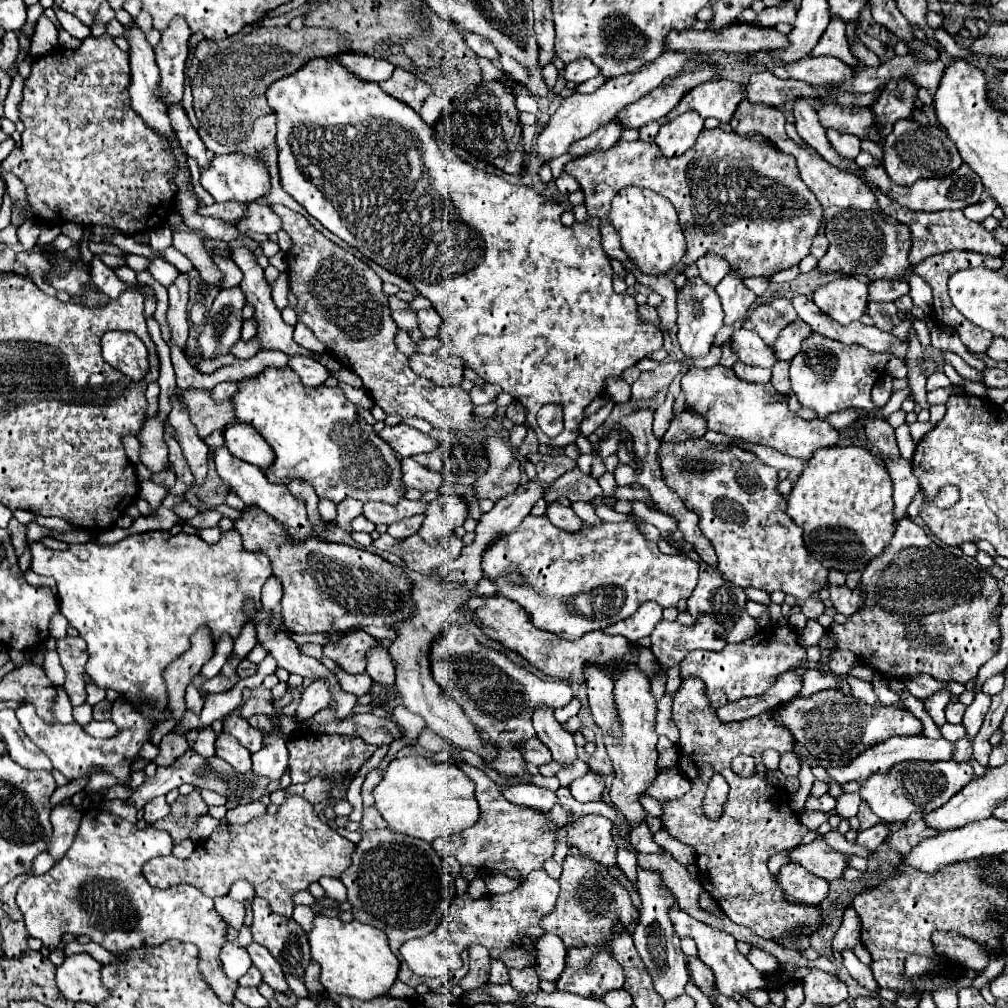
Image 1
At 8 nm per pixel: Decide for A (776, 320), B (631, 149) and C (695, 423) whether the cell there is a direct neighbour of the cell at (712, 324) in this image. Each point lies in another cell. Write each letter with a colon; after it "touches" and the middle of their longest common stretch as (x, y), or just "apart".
A: apart
B: touches (676, 308)
C: apart

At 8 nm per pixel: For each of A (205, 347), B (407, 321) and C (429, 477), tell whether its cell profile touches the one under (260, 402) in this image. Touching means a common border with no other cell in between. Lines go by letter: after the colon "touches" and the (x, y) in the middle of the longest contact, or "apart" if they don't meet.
A: apart
B: apart
C: touches (402, 475)

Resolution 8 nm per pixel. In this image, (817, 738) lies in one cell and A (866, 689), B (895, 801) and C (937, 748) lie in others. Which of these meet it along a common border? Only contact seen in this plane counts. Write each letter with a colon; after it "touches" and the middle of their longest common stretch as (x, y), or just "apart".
A: touches (863, 702)
B: apart
C: touches (871, 746)

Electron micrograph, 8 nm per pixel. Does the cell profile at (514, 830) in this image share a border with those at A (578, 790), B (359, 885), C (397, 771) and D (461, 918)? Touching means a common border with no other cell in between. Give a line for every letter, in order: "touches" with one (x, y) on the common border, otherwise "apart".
A: apart
B: touches (436, 851)
C: touches (475, 799)
D: touches (532, 871)

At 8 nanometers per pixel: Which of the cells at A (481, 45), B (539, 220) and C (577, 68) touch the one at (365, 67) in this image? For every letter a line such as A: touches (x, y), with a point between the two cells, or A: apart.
A: apart
B: touches (353, 74)
C: apart

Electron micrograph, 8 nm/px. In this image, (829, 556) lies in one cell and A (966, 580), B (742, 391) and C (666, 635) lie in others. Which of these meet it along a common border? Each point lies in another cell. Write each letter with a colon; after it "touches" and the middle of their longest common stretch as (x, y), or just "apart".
A: touches (884, 549)
B: touches (820, 447)
C: apart

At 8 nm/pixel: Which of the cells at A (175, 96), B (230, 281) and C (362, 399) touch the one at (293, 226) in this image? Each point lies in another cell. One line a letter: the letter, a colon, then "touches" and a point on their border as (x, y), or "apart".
A: apart
B: apart
C: touches (369, 394)

